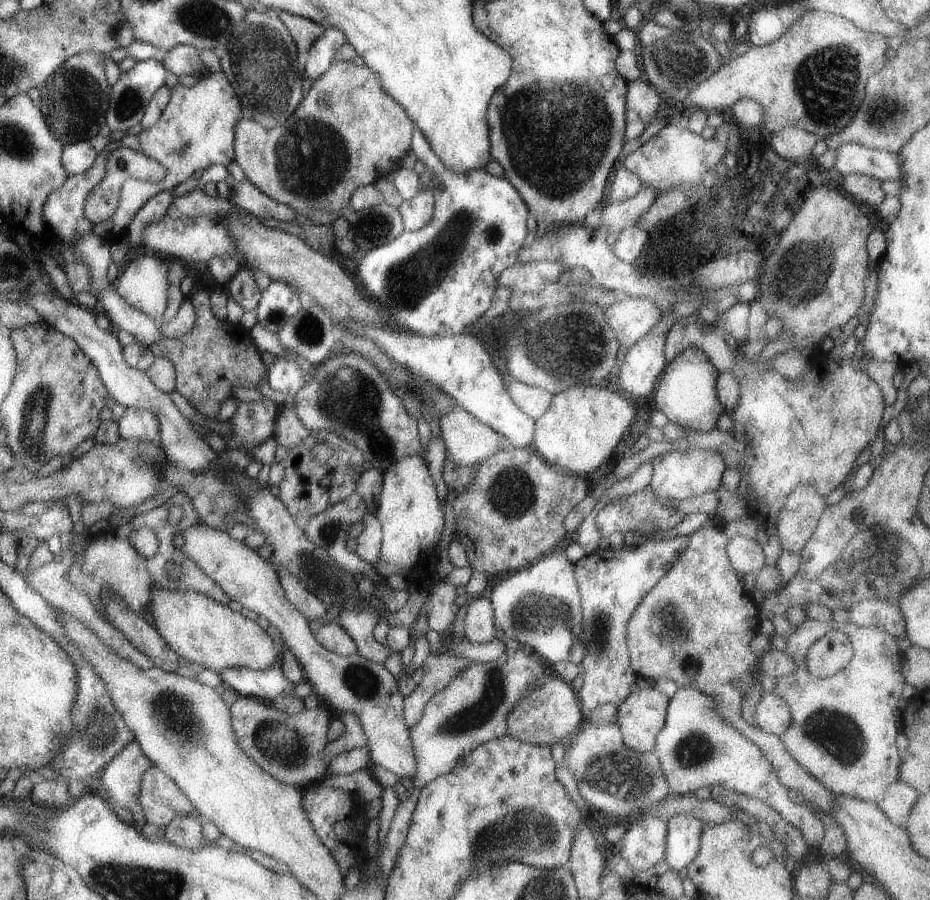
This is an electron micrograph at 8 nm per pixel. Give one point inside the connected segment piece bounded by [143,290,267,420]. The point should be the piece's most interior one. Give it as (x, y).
(214, 356)

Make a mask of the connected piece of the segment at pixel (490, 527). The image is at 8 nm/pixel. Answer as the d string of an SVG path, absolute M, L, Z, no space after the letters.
M501 437L499 450L475 466L473 480L463 490L455 490L452 503L455 528L453 538L463 546L467 562L475 572L487 576L515 573L527 568L539 557L550 553L561 539L567 537L563 519L588 493L584 476L565 473L543 461L531 449L515 448Z

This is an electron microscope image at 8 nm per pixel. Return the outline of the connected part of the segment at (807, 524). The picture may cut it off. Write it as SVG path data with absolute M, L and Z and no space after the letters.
M800 486L791 490L775 522L775 532L781 549L792 554L801 554L803 546L815 530L819 516L826 508L825 499L811 486L809 488Z

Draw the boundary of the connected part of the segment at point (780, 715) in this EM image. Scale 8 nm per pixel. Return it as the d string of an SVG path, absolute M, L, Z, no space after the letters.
M764 692L753 710L753 720L764 732L779 736L790 724L790 711L787 704L783 698L775 696L772 692Z

